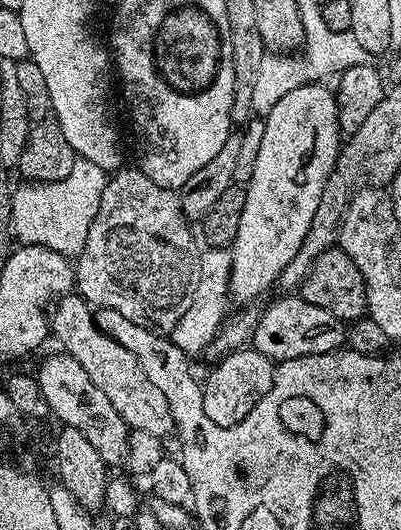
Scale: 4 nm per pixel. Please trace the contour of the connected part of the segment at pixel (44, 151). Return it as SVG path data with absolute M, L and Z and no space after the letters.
M27 59L17 62L16 80L28 102L28 143L24 147L24 155L20 155L18 160L17 172L22 172L27 182L64 179L72 171L76 154L68 139L64 139L64 131L60 131L60 119L56 119L56 107L52 107L44 75L34 61Z

